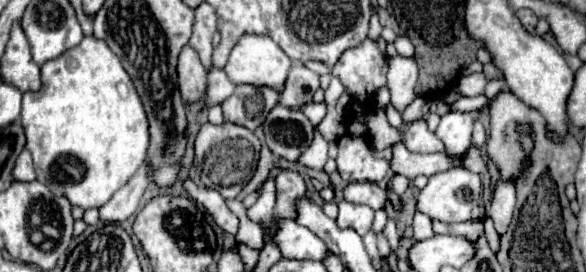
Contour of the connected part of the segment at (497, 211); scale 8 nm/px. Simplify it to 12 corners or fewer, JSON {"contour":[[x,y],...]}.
{"contour":[[498,182],[490,218],[502,236],[516,204],[514,182]]}

